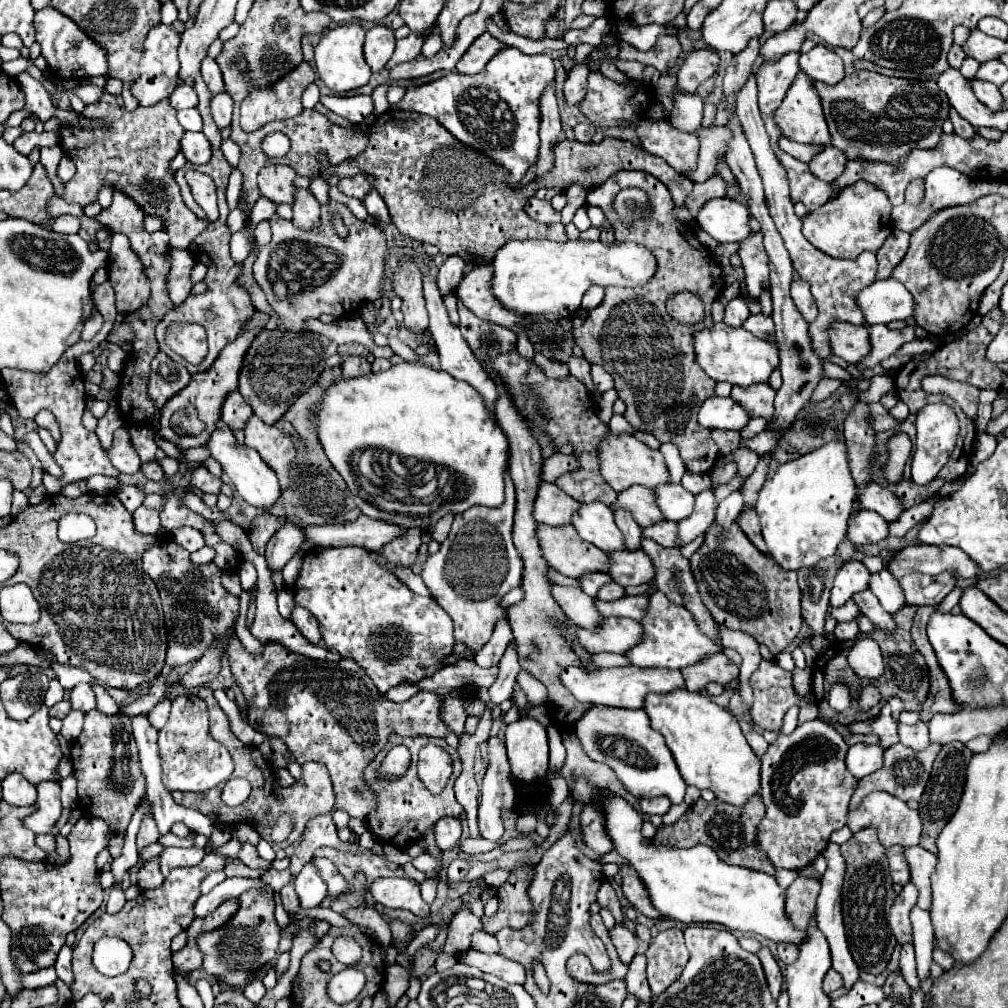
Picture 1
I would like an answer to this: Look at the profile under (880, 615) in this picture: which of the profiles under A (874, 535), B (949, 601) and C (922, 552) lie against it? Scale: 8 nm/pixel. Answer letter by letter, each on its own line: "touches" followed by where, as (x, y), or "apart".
A: apart
B: apart
C: apart

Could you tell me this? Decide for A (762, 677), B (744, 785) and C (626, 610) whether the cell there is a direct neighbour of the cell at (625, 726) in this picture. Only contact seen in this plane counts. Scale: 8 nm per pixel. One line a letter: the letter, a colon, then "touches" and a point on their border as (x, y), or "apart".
A: apart
B: touches (666, 745)
C: apart

